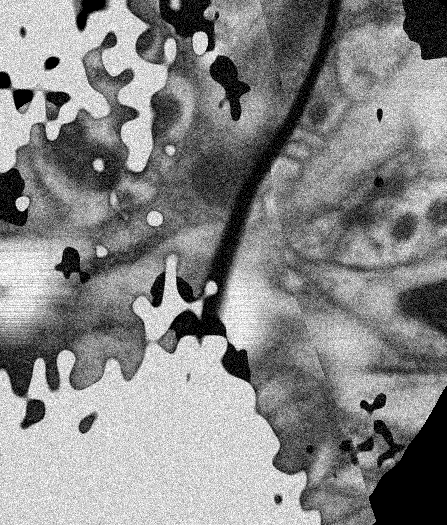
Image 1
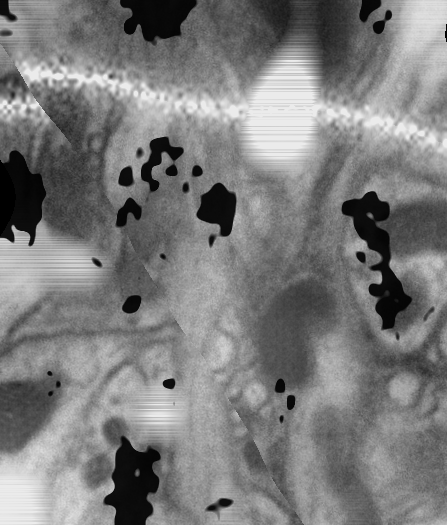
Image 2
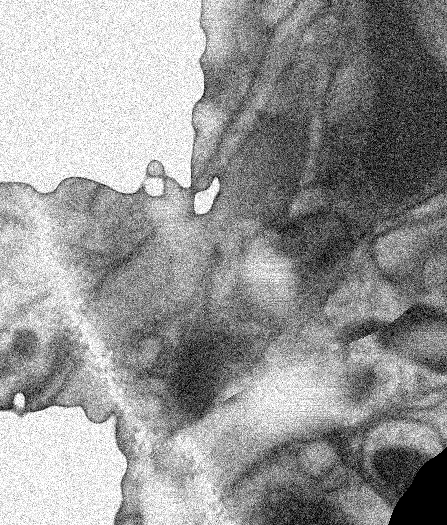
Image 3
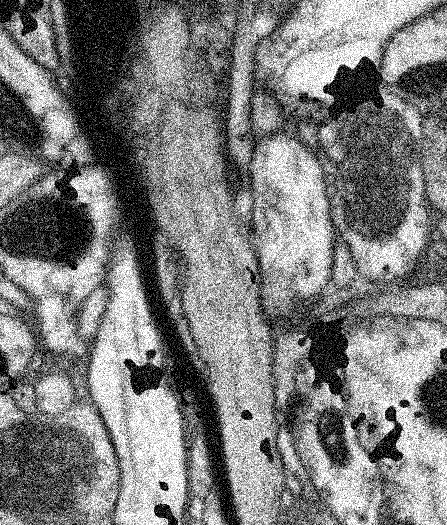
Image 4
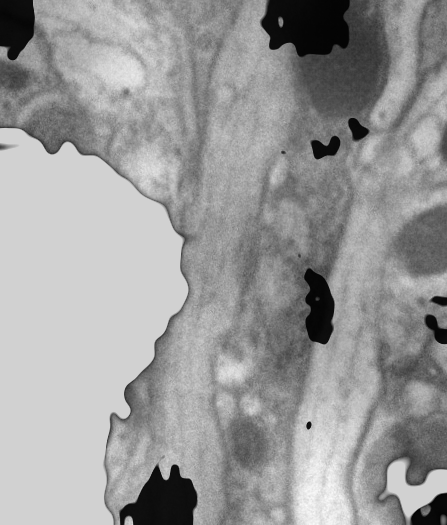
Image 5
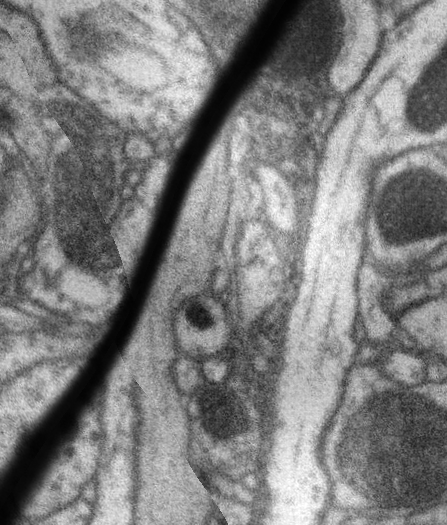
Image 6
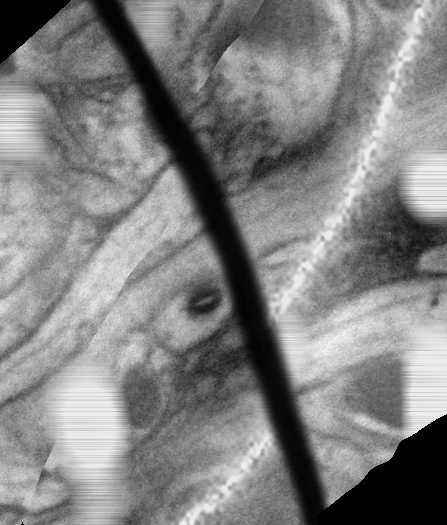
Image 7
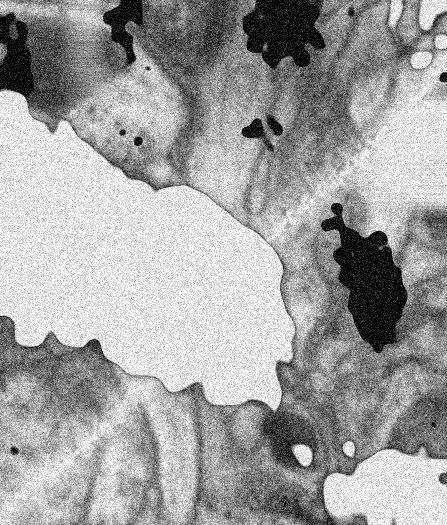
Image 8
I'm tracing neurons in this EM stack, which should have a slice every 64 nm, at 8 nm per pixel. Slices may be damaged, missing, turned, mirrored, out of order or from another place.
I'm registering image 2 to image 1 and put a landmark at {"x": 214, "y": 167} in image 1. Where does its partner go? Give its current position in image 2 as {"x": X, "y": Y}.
{"x": 322, "y": 311}

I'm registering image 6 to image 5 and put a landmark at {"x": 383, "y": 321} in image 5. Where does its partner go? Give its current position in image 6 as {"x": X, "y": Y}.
{"x": 356, "y": 291}

